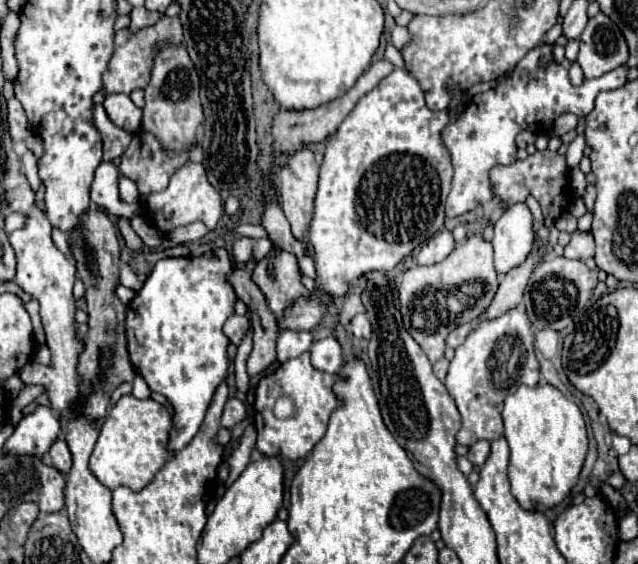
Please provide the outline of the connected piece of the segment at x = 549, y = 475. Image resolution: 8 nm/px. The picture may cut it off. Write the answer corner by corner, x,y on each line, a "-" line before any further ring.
540,384
536,388
520,386
512,396
506,398
502,418
504,418
504,436
510,446
508,478
512,484
512,494
518,500
518,504
524,510
548,510
562,504
576,486
588,452
588,434
580,408
550,384

